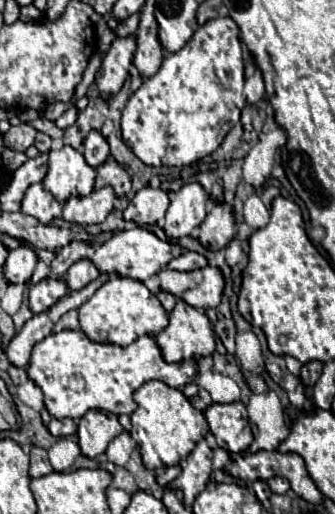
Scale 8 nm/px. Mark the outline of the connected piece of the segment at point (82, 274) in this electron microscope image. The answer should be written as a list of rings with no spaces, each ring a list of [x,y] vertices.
[[[80,259],[66,271],[66,285],[70,291],[78,291],[86,287],[90,281],[94,281],[98,275],[100,271],[90,259]]]

